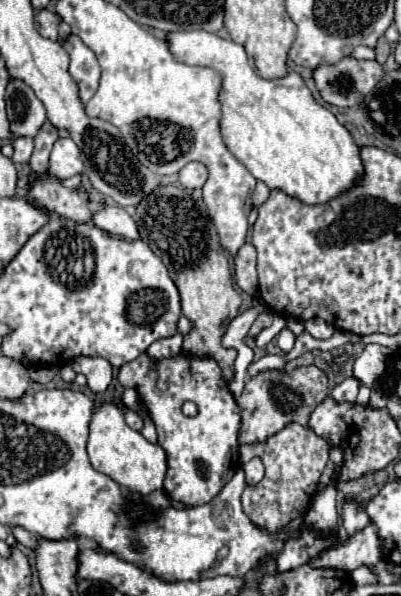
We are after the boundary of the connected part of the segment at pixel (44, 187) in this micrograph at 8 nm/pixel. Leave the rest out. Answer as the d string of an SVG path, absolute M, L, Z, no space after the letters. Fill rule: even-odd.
M45 121L45 125L35 135L35 149L33 149L33 155L29 161L29 167L33 173L33 181L29 183L29 203L37 209L45 209L53 215L59 215L63 219L71 219L75 223L91 223L93 213L89 209L89 193L83 187L81 187L81 191L69 189L61 183L61 179L57 179L55 175L49 173L49 153L51 153L57 139L59 139L57 127L53 127L49 121Z

